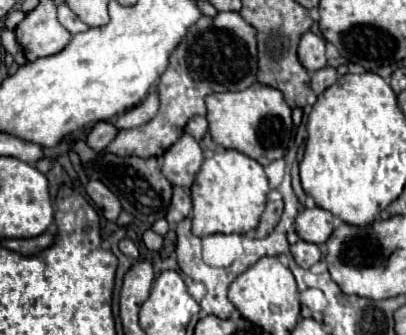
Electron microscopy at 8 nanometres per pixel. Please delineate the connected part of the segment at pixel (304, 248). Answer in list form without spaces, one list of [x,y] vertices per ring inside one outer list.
[[[298,241],[298,243],[290,245],[290,251],[292,251],[296,263],[298,263],[302,269],[310,269],[314,263],[318,263],[318,261],[322,259],[322,253],[320,253],[318,245],[314,245],[314,243]]]

